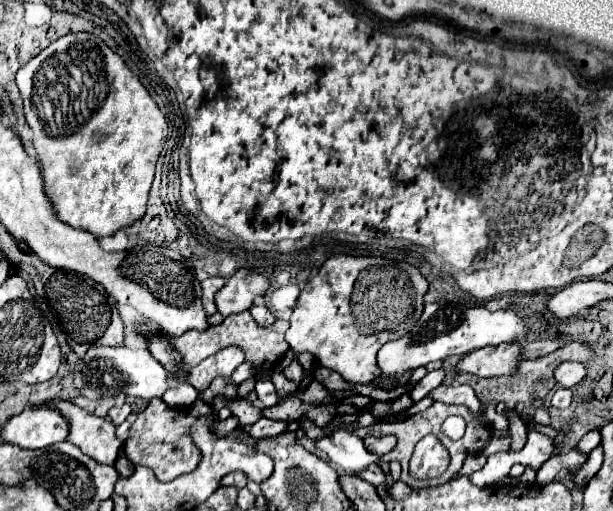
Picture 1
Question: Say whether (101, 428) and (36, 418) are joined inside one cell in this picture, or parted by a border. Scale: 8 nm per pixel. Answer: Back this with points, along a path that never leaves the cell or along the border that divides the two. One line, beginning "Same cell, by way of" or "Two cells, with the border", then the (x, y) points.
Two cells, with the border (37, 408), (52, 408), (53, 410), (59, 411), (60, 415), (63, 415), (68, 420), (69, 433), (66, 437), (66, 440)

